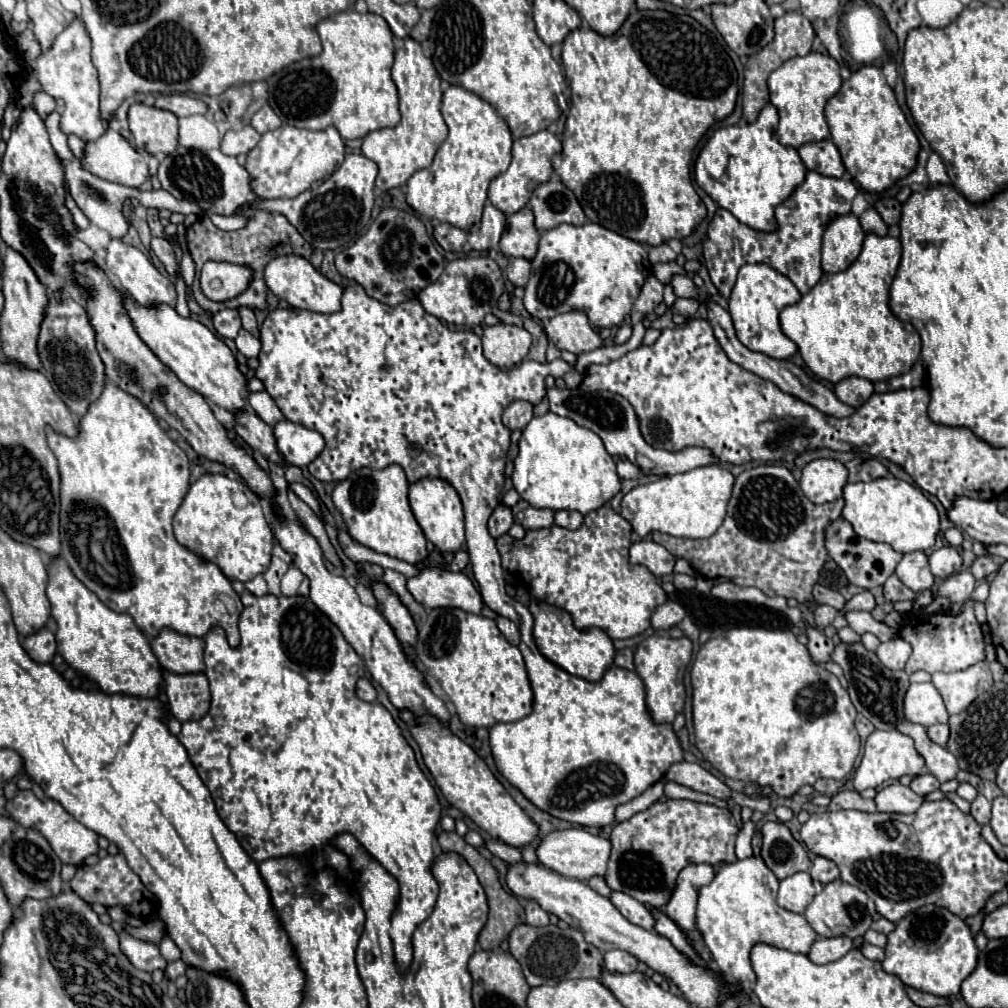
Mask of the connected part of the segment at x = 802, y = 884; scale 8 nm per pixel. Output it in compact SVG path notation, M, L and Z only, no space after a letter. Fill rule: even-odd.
M795 873L781 881L777 903L793 913L803 913L809 901L815 897L815 887L809 873Z

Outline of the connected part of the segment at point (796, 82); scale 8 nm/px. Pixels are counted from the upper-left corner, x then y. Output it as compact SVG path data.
M809 53L805 57L795 57L785 61L769 75L769 101L779 109L779 141L781 145L801 147L811 141L829 139L829 127L823 115L825 103L839 91L841 75L839 63L821 53Z

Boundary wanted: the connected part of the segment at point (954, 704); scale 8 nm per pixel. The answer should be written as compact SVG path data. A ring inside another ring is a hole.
M977 663L967 671L933 673L933 685L941 693L945 707L951 715L965 711L981 691L993 685L987 663Z

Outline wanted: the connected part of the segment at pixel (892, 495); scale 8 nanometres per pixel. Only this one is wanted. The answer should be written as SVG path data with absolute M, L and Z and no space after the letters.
M881 477L867 483L845 485L843 517L853 525L859 537L889 543L897 553L927 551L939 535L939 513L923 491L897 477Z

